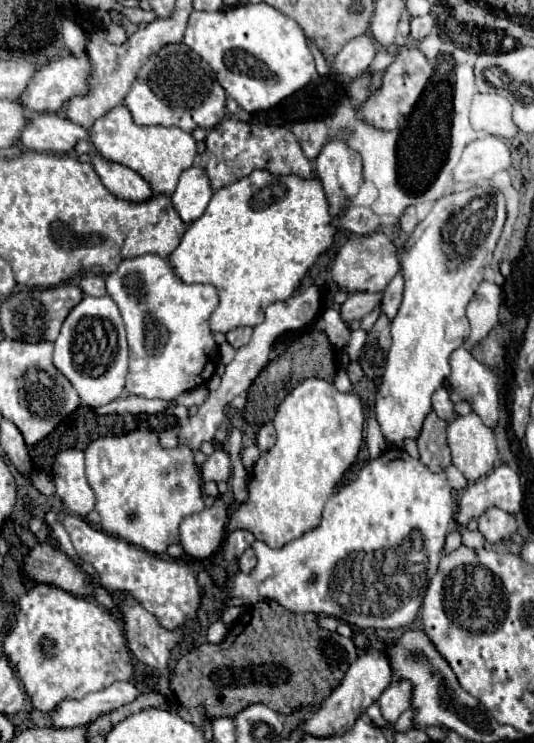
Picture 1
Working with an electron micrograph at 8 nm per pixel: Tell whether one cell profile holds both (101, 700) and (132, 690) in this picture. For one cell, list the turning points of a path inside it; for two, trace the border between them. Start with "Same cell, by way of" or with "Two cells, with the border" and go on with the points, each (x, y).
Same cell, by way of (124, 697)

